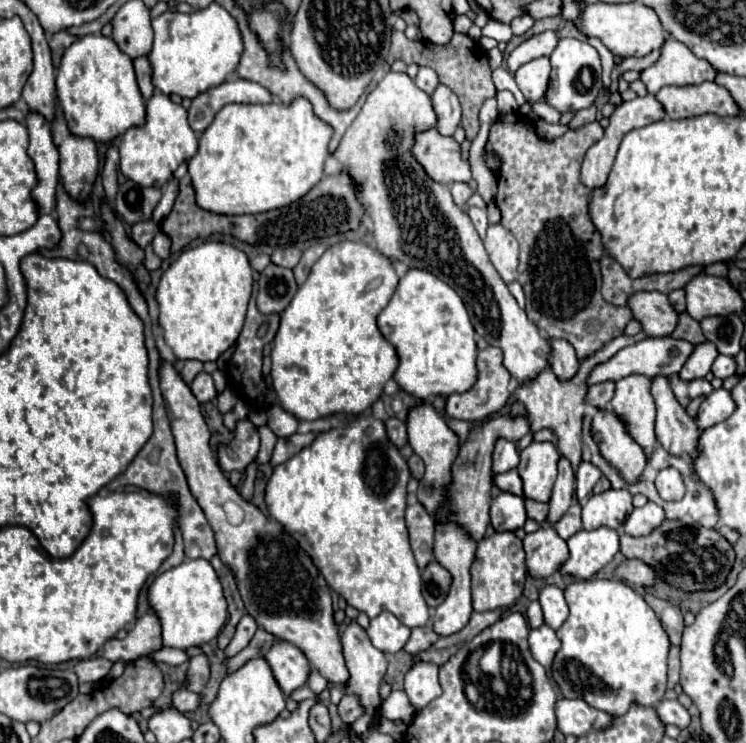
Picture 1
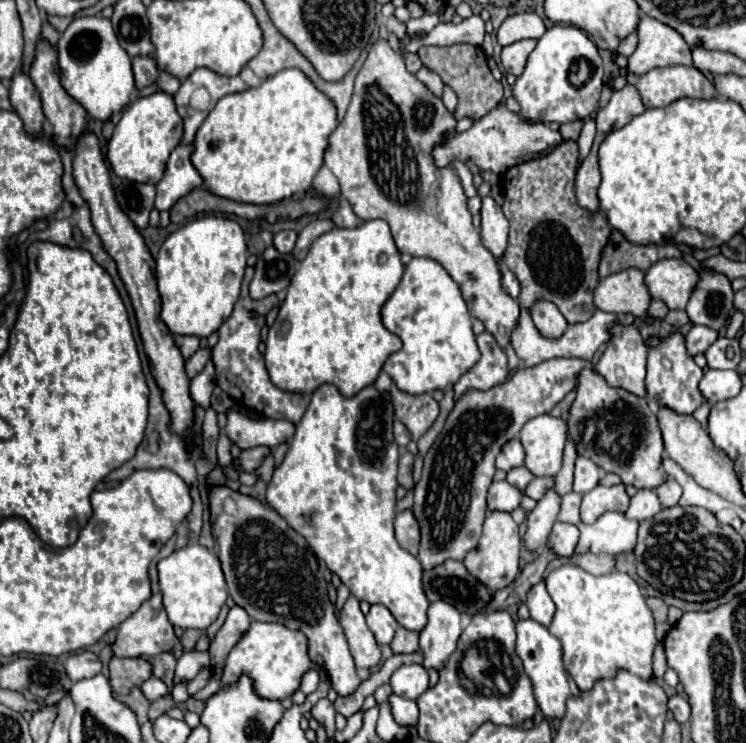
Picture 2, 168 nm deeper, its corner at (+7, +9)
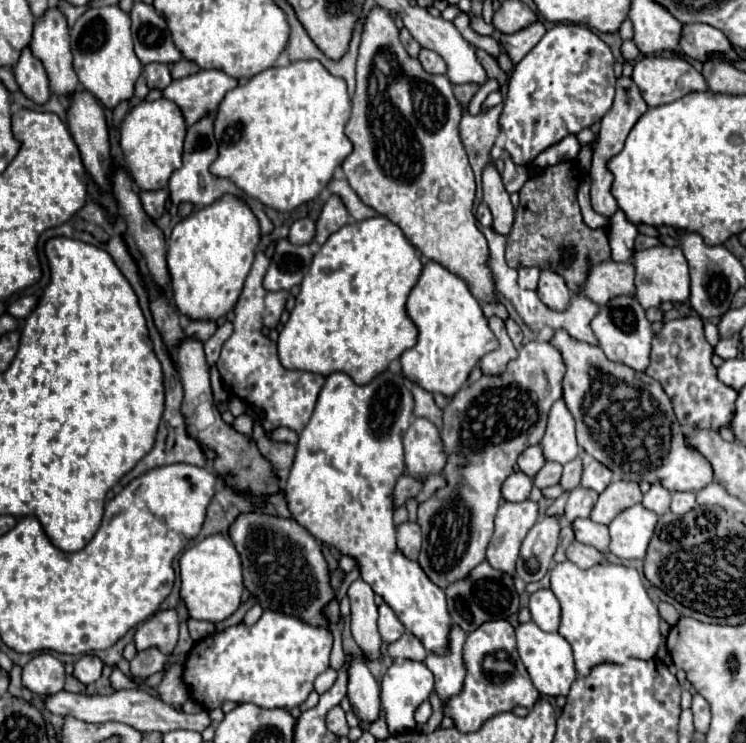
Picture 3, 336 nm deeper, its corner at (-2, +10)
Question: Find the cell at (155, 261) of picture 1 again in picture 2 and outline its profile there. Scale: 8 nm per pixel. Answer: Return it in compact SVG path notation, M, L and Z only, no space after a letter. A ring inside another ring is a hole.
M123 180L123 184L115 190L115 196L121 210L133 220L139 230L143 230L149 222L149 212L153 210L155 186Z

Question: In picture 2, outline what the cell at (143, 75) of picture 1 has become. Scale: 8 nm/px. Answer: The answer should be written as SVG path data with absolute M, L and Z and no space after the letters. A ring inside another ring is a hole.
M135 56L133 58L133 72L135 72L135 86L145 88L153 84L159 76L159 68L151 56Z

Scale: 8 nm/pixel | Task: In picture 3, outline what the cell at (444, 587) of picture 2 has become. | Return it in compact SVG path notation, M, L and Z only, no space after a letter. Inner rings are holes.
M482 561L480 565L476 565L468 573L468 577L450 583L444 589L444 593L446 593L448 611L450 611L452 621L458 627L462 627L466 633L474 631L478 625L482 625L482 621L508 619L510 615L514 615L518 611L518 593L514 589L512 577L508 573L492 569L486 561Z

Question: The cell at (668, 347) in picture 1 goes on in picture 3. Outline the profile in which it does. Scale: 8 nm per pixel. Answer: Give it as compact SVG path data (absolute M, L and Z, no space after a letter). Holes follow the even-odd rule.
M530 341L528 345L524 345L520 349L520 355L510 361L506 373L502 373L500 377L486 377L482 375L476 383L472 383L470 387L462 387L450 401L448 407L444 407L444 429L442 429L442 449L446 453L446 465L442 469L442 477L446 479L446 487L438 489L430 499L426 499L424 503L418 505L418 525L422 529L422 551L420 551L420 557L418 557L418 563L420 567L424 569L424 573L442 589L446 589L446 585L450 585L450 581L456 581L458 577L466 577L466 573L470 573L470 569L474 569L474 565L482 563L486 559L486 545L492 537L492 531L494 531L494 517L496 517L496 509L500 505L500 487L502 483L506 481L506 477L512 473L514 465L516 465L516 457L518 453L522 453L522 449L526 449L528 445L536 445L540 443L542 435L544 435L544 429L546 429L546 417L548 417L548 411L552 407L554 401L562 399L564 395L564 389L562 389L562 379L564 379L564 373L566 373L566 363L562 361L562 355L558 353L558 349L554 345L550 345L548 341Z

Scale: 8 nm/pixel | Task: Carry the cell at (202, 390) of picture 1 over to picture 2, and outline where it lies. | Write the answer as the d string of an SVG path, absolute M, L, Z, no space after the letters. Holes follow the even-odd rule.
M199 348L199 350L185 362L185 372L187 372L189 378L195 378L195 376L205 368L205 364L207 364L207 360L209 360L209 354L211 354L209 348Z

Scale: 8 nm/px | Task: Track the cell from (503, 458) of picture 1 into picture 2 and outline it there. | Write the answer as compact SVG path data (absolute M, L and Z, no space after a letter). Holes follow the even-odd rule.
M511 440L503 446L503 450L497 456L497 468L509 472L511 468L523 466L525 464L525 450L519 440Z

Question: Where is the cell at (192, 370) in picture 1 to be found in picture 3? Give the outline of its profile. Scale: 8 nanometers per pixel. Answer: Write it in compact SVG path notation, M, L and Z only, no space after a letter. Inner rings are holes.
M190 321L184 329L186 337L188 339L194 339L194 341L200 341L200 343L206 343L214 331L218 329L218 325L214 321Z

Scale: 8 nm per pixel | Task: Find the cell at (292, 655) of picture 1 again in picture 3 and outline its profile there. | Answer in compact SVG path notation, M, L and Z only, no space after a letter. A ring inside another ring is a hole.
M264 611L250 627L240 623L194 643L184 665L184 683L190 697L204 709L220 707L224 701L292 709L306 701L314 689L314 679L328 669L330 649L330 629L306 625L284 613Z

